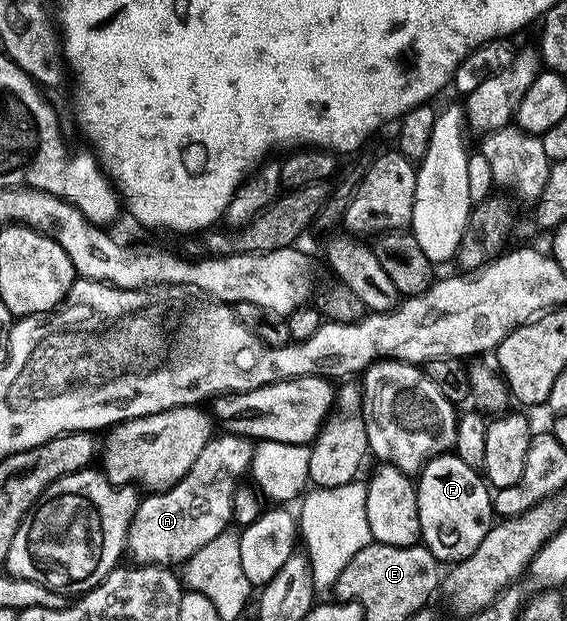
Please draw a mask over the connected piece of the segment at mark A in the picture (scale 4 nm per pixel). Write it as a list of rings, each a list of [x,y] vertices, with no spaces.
[[[223,434],[209,439],[182,481],[165,491],[145,494],[137,502],[126,544],[127,554],[132,554],[137,564],[183,565],[202,545],[229,530],[233,522],[232,498],[238,486],[236,478],[249,474],[254,443],[240,435]]]

